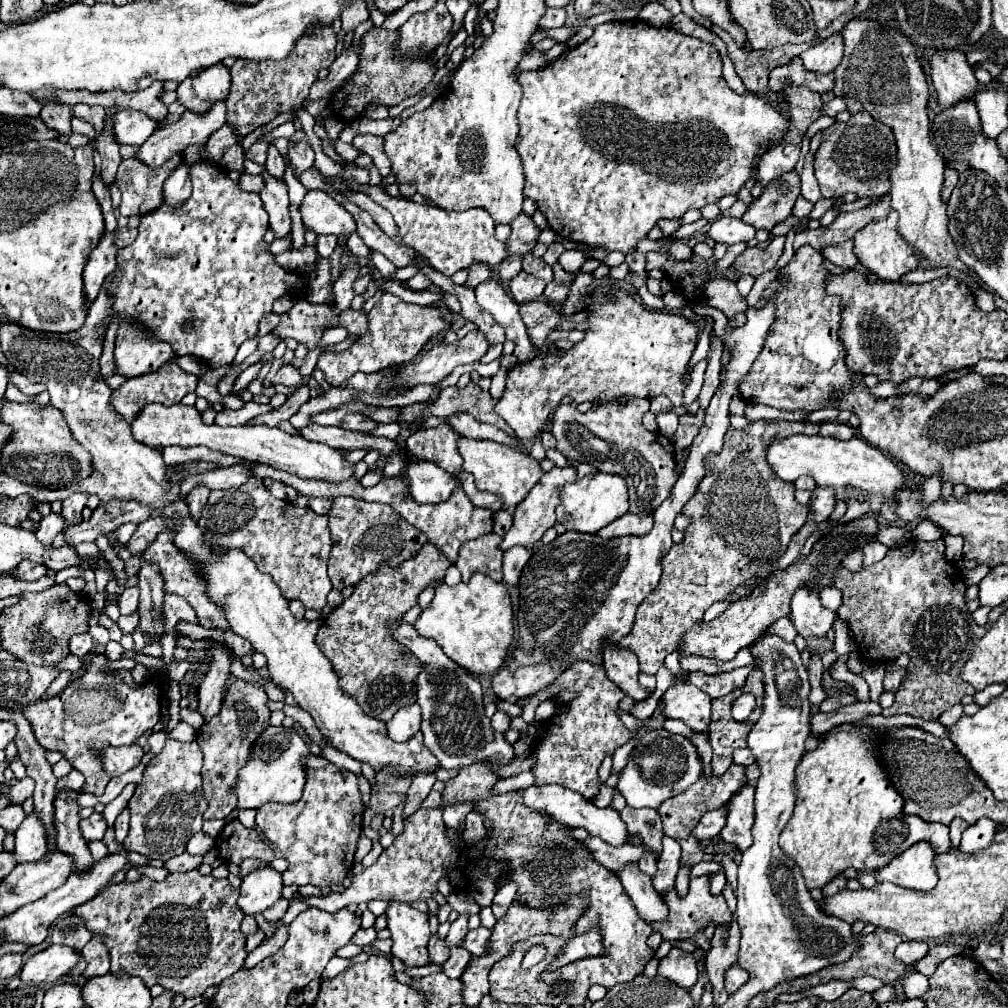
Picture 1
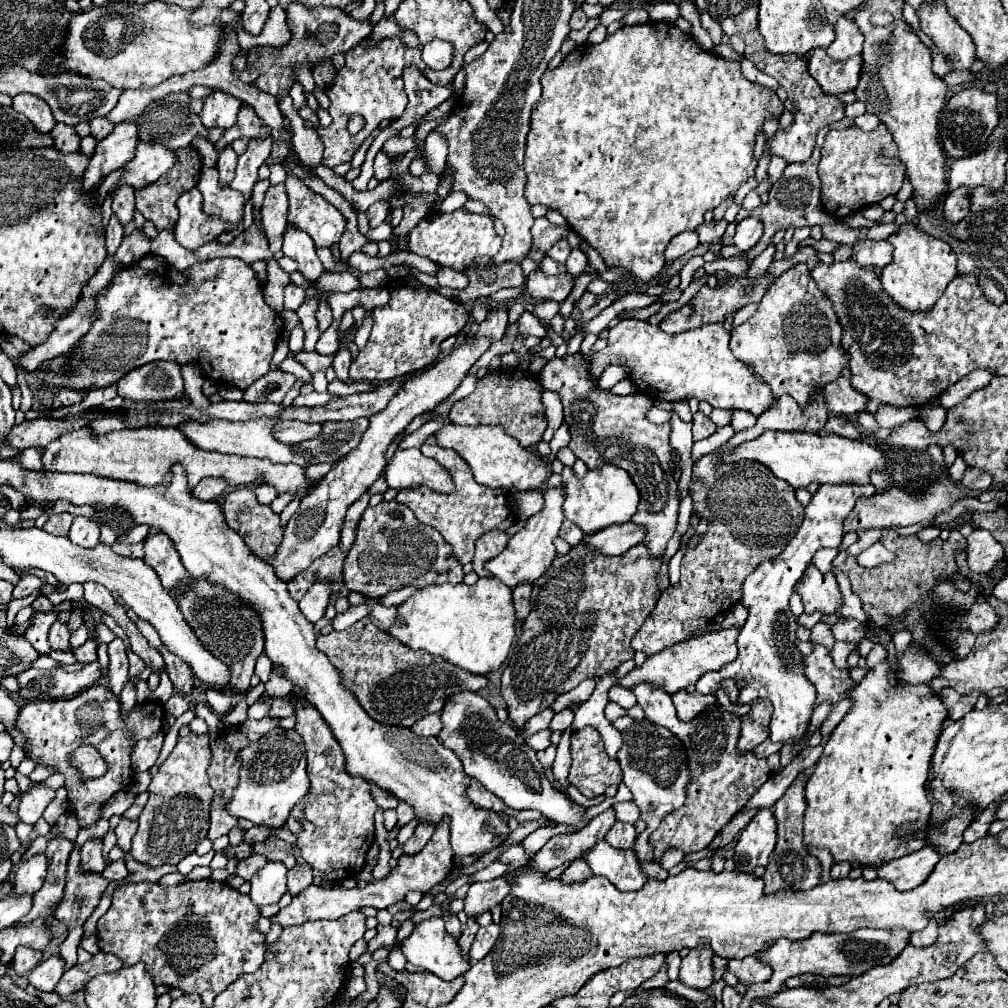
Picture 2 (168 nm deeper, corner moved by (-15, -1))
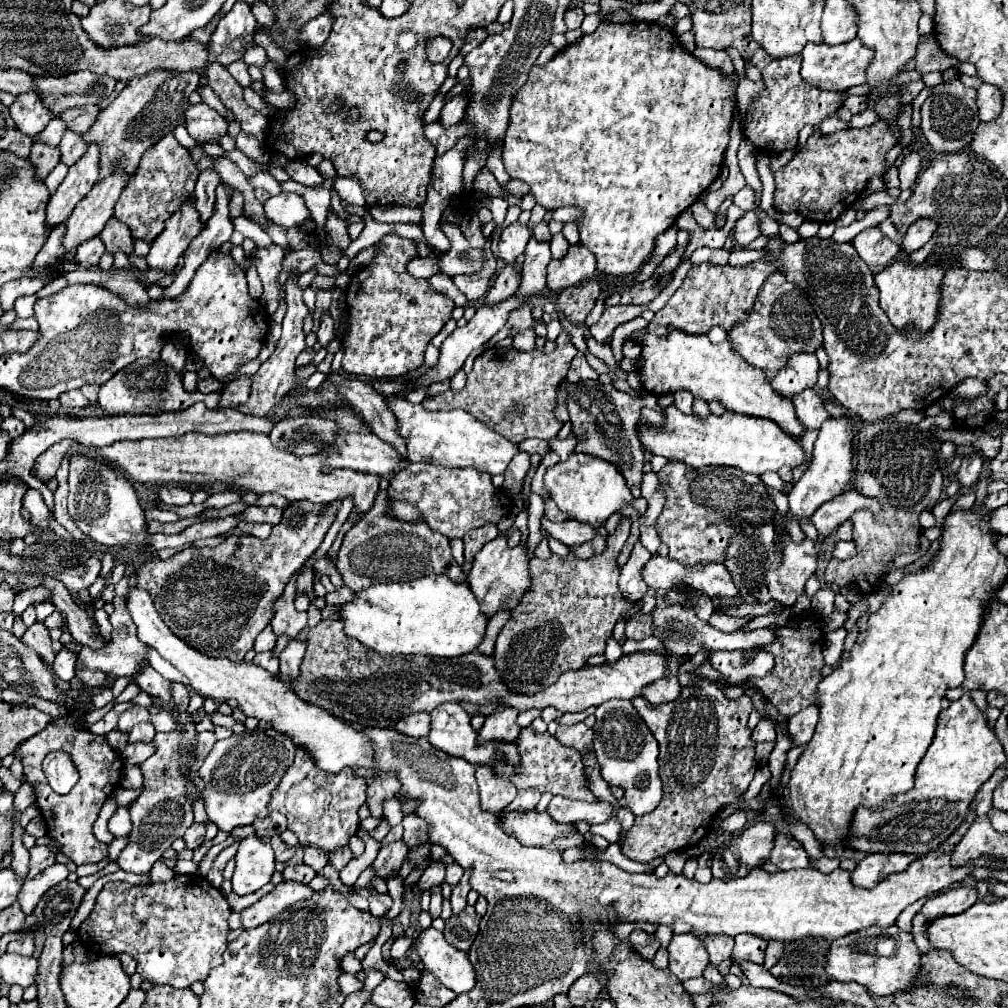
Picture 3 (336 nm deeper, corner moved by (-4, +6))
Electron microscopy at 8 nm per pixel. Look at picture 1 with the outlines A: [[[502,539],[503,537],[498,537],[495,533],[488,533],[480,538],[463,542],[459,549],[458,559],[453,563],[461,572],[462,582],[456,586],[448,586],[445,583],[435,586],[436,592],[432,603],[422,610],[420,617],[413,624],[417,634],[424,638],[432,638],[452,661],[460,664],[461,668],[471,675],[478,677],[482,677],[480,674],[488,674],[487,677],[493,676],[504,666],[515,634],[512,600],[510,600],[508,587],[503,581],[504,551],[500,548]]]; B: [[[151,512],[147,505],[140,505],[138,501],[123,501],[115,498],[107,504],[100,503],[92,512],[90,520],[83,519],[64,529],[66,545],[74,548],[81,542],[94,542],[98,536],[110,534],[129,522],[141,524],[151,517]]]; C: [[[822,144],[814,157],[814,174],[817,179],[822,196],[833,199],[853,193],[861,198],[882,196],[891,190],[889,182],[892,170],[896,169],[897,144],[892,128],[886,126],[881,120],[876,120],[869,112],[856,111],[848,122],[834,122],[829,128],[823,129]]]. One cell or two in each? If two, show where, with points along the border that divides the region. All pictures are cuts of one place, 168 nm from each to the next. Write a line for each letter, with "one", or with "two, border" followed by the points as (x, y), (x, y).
A: two, border (462, 581), (466, 581), (476, 571), (483, 572), (496, 581), (502, 581)
B: one
C: one

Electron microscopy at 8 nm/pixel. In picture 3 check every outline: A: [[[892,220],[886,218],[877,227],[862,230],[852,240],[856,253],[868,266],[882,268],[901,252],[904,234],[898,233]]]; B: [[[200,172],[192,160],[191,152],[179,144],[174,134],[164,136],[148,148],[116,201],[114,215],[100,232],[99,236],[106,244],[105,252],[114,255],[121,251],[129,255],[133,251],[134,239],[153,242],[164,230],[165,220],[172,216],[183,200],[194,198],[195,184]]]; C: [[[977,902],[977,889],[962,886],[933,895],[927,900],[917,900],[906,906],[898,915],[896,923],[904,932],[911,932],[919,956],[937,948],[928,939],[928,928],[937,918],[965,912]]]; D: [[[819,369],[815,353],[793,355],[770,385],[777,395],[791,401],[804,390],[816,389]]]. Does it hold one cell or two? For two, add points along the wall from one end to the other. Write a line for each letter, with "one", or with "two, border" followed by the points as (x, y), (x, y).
A: two, border (877, 226), (886, 236), (901, 246)
B: two, border (114, 215), (127, 225), (130, 233), (135, 238)
C: two, border (925, 900), (912, 918), (911, 931)
D: one

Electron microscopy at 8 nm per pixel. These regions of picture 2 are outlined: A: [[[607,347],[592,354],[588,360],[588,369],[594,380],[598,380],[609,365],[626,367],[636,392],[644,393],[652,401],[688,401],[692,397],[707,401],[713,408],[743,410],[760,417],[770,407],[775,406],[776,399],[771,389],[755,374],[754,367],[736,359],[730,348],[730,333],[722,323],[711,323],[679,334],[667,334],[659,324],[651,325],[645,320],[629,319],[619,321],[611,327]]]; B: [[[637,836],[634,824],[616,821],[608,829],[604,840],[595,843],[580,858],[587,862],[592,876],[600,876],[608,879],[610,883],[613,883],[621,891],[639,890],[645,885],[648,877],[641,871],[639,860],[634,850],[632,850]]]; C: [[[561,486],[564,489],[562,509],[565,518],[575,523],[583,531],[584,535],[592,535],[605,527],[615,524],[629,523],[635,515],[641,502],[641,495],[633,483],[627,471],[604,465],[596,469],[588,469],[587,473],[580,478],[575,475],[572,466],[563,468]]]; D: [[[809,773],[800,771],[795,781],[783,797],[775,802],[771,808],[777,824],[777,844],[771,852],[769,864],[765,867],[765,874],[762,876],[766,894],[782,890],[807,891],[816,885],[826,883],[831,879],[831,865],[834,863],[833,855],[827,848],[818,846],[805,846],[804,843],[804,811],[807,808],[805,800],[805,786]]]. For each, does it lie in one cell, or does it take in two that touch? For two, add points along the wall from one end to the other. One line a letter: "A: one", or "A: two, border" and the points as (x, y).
A: one
B: two, border (603, 840), (606, 840), (615, 847), (631, 849)
C: one
D: two, border (807, 847), (820, 865), (819, 884)

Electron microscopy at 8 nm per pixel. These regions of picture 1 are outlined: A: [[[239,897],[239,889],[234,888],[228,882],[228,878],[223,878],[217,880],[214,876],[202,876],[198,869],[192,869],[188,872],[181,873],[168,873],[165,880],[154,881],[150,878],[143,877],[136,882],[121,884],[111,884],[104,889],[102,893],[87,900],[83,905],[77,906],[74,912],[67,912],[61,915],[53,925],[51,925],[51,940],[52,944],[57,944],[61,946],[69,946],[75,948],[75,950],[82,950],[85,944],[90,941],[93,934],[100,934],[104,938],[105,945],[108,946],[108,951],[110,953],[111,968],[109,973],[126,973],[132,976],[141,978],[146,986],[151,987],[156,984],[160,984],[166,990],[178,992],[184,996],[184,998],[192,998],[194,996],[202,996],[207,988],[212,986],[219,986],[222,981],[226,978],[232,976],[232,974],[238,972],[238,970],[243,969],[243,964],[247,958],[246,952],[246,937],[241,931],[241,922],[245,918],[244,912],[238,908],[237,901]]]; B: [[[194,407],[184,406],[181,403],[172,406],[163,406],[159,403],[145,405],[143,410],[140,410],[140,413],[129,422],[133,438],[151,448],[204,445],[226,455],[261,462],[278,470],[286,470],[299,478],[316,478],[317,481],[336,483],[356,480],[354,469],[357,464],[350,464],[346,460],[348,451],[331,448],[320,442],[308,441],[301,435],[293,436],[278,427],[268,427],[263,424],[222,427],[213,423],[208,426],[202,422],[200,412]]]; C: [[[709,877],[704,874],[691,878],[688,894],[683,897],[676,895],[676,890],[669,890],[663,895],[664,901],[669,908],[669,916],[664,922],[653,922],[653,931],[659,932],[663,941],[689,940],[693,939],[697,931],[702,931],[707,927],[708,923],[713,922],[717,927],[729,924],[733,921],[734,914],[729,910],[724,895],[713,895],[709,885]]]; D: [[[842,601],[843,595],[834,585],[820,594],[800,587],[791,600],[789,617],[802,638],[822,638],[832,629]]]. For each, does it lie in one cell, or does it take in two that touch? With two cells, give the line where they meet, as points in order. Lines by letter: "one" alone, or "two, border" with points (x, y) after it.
A: two, border (74, 911), (83, 921), (85, 927), (93, 933)
B: one
C: one
D: two, border (819, 594), (820, 602), (836, 612)

